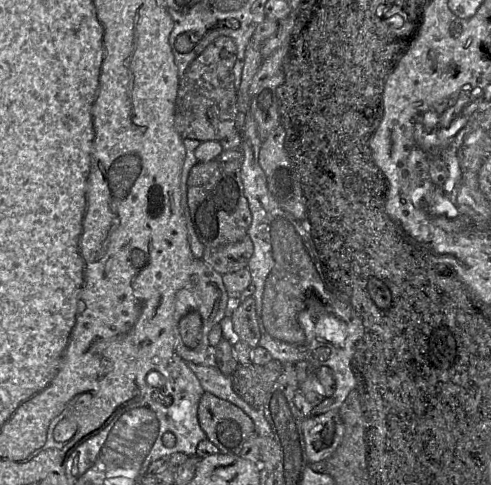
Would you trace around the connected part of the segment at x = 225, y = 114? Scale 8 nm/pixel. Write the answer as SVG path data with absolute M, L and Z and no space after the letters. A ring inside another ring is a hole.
M218 37L195 58L179 79L174 127L182 140L221 141L236 129L237 87L233 67L237 46L230 37Z

